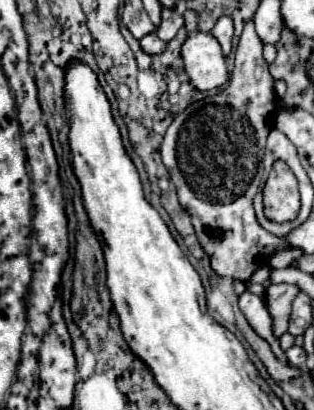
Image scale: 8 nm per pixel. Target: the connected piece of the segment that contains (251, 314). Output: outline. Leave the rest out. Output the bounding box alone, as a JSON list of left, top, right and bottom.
[239,289,285,361]

